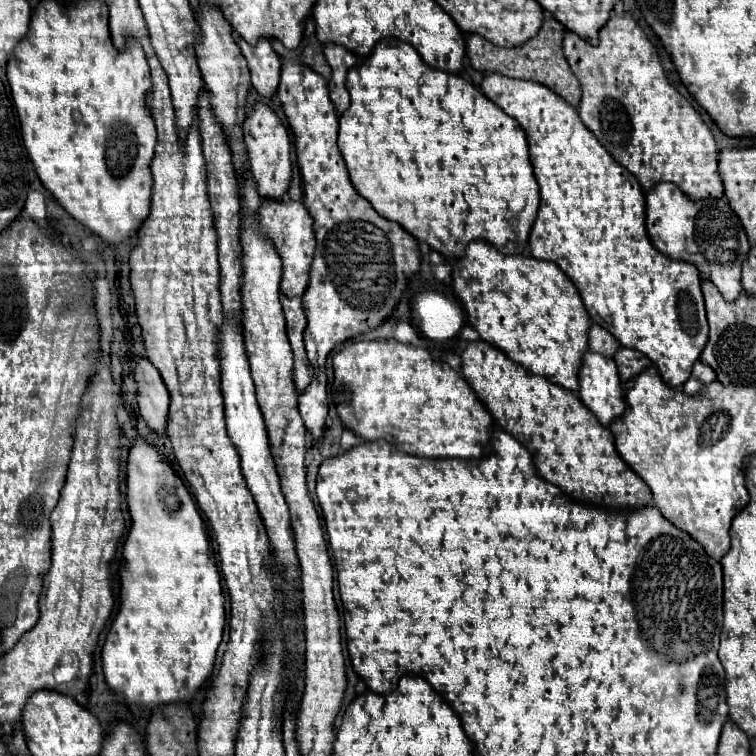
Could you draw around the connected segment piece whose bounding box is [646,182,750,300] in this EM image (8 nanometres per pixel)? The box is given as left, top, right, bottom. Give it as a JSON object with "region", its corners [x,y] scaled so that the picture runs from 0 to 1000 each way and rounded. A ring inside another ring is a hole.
{"region":[[[870,241],[865,249],[854,251],[854,304],[870,331],[881,333],[886,341],[915,347],[929,368],[942,370],[960,397],[971,397],[979,389],[979,352],[992,323],[960,262],[915,267],[910,259],[902,259],[894,243]]]}

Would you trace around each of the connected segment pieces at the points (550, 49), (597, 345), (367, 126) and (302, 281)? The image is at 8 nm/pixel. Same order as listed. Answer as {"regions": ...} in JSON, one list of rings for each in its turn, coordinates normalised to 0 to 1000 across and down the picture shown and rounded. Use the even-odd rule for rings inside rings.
{"regions":[[[[725,21],[725,24],[720,24],[714,42],[704,53],[698,53],[688,61],[677,61],[677,63],[659,63],[651,56],[646,56],[643,50],[638,50],[635,45],[616,45],[616,71],[630,93],[661,95],[675,103],[693,103],[693,106],[720,111],[720,114],[730,116],[738,127],[743,127],[754,140],[762,143],[770,122],[767,122],[767,108],[754,95],[754,87],[743,71],[743,50],[746,50],[746,34],[738,32],[738,26]]],[[[783,429],[780,439],[778,439],[778,460],[783,466],[794,466],[796,471],[810,474],[812,466],[820,460],[820,455],[817,455],[817,450],[812,450],[812,444],[807,444],[804,437],[799,437],[791,429]]],[[[503,53],[495,61],[495,69],[484,79],[479,79],[474,87],[468,87],[460,95],[458,116],[463,122],[463,143],[450,153],[450,177],[447,177],[447,196],[458,212],[463,235],[474,257],[479,257],[497,278],[503,286],[526,294],[532,302],[537,302],[550,317],[566,320],[577,333],[582,333],[590,344],[601,344],[603,339],[614,339],[614,328],[619,325],[622,317],[643,317],[653,323],[659,331],[667,336],[693,336],[698,331],[698,307],[709,291],[712,270],[714,270],[714,257],[712,257],[712,243],[704,230],[704,217],[701,217],[701,201],[698,201],[698,185],[690,169],[685,169],[685,161],[677,153],[669,153],[664,143],[659,143],[653,135],[643,132],[638,122],[619,106],[608,103],[606,98],[593,98],[593,95],[579,95],[577,90],[569,90],[550,69],[548,61],[529,56],[529,53]],[[680,280],[683,283],[683,296],[675,299],[669,294],[669,283]]],[[[347,262],[344,299],[347,299],[347,307],[362,320],[362,328],[368,331],[373,349],[376,349],[376,362],[373,362],[373,373],[370,373],[373,389],[378,389],[381,394],[399,392],[405,378],[407,378],[407,360],[410,360],[415,331],[418,331],[413,286],[407,283],[405,272],[394,265],[386,265],[386,262],[376,262],[376,265]]]]}

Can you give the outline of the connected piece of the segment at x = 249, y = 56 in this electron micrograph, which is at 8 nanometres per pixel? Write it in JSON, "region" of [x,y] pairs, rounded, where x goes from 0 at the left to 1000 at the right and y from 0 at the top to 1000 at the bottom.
{"region":[[[315,50],[315,63],[320,66],[328,82],[333,114],[347,127],[360,127],[370,108],[370,87],[373,87],[370,74],[360,66],[352,50],[344,50],[336,61],[328,58],[323,50]]]}

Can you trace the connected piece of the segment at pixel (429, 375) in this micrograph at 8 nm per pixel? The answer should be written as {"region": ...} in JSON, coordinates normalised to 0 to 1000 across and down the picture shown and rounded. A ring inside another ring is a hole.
{"region":[[[476,450],[476,452],[466,452],[458,460],[452,460],[450,466],[444,466],[442,474],[439,474],[439,487],[442,487],[439,526],[442,526],[447,550],[450,550],[452,561],[460,569],[466,569],[471,577],[476,577],[479,582],[508,579],[511,585],[521,587],[526,595],[532,595],[537,601],[571,606],[571,608],[585,608],[585,606],[638,606],[646,598],[646,582],[648,582],[648,571],[653,566],[653,553],[640,540],[640,534],[627,524],[627,516],[616,508],[616,503],[601,487],[595,487],[589,478],[574,476],[563,460],[545,458],[545,455],[532,455],[532,452],[524,452],[524,450]]]}

